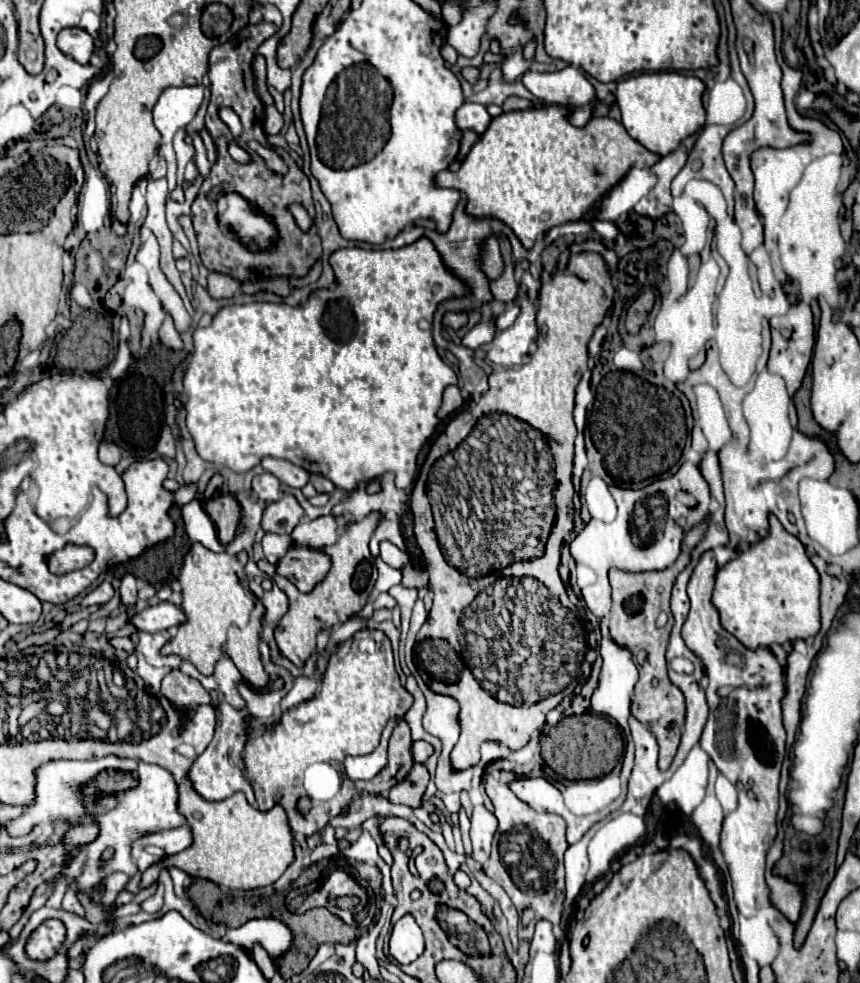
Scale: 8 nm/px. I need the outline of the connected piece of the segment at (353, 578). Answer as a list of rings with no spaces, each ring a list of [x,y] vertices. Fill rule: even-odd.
[[[370,513],[368,517],[364,517],[364,521],[354,521],[336,541],[336,545],[332,547],[320,547],[320,551],[324,551],[330,557],[330,571],[326,573],[326,577],[322,579],[322,583],[318,583],[310,593],[300,593],[294,583],[290,583],[288,579],[280,577],[276,573],[276,565],[270,565],[266,559],[258,561],[258,567],[270,575],[270,579],[274,579],[274,583],[288,595],[290,599],[290,609],[288,613],[282,617],[282,621],[276,627],[276,643],[278,649],[298,667],[304,665],[304,661],[314,653],[316,649],[316,633],[322,629],[330,629],[336,623],[346,623],[350,619],[350,615],[358,613],[370,597],[370,591],[374,587],[376,581],[376,567],[374,567],[374,557],[370,555],[368,543],[370,537],[374,535],[376,527],[380,521],[380,513]]]

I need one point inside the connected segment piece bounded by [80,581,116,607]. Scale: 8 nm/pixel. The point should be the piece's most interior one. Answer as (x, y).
(103, 594)

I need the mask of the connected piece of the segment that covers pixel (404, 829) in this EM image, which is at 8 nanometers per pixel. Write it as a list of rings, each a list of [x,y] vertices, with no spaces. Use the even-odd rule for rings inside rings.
[[[384,817],[378,829],[382,833],[382,841],[390,851],[396,847],[398,837],[414,835],[414,825],[410,825],[406,819],[400,819],[400,817]]]

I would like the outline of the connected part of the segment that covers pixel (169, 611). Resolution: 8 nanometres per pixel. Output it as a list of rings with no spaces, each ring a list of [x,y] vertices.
[[[162,601],[156,605],[146,607],[144,611],[138,611],[130,617],[130,623],[138,629],[138,631],[148,631],[148,633],[156,633],[162,629],[170,629],[176,627],[184,621],[184,613],[180,607]]]

